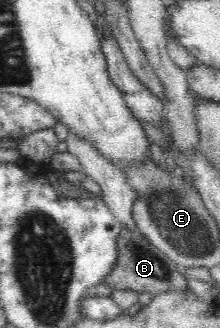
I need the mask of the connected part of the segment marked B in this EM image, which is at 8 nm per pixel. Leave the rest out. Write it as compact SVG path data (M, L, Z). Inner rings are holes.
M125 224L120 226L117 241L116 264L110 268L110 272L100 280L100 284L110 290L132 290L136 292L168 292L170 290L186 290L187 284L182 269L173 262L164 252L155 248L148 239L138 230L128 228Z

